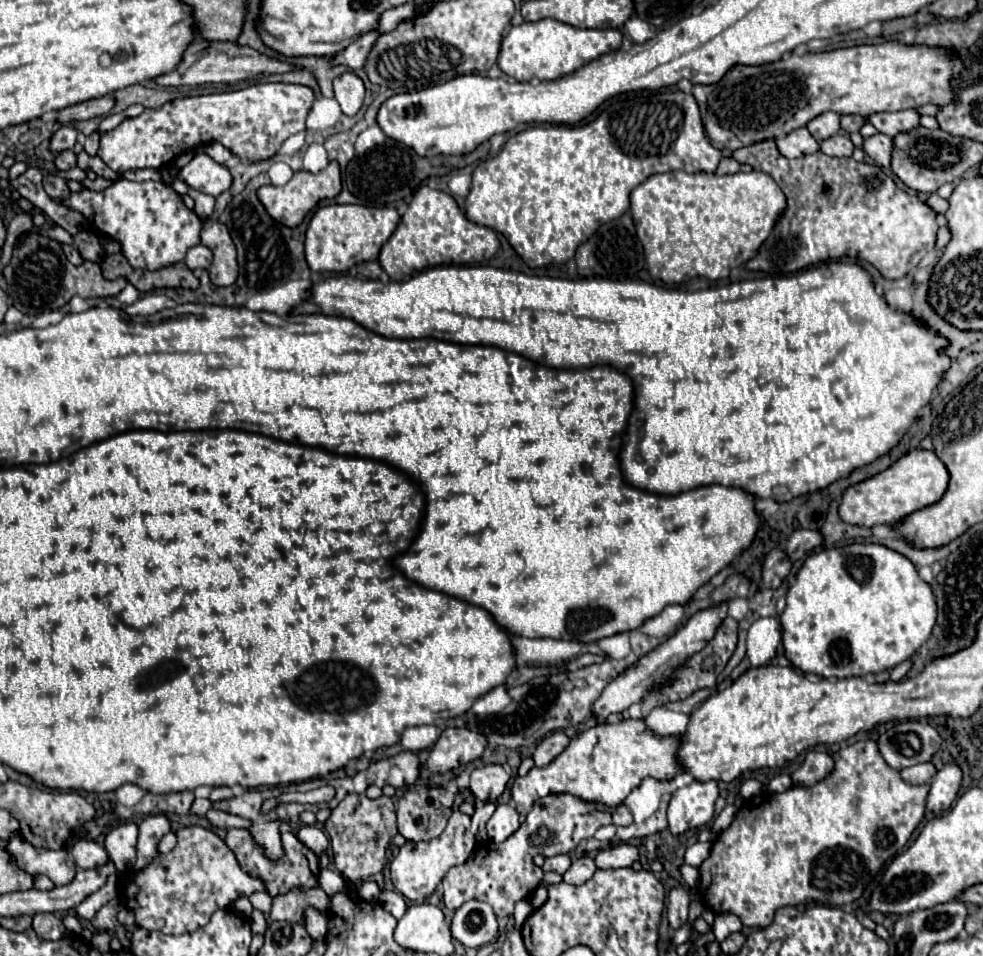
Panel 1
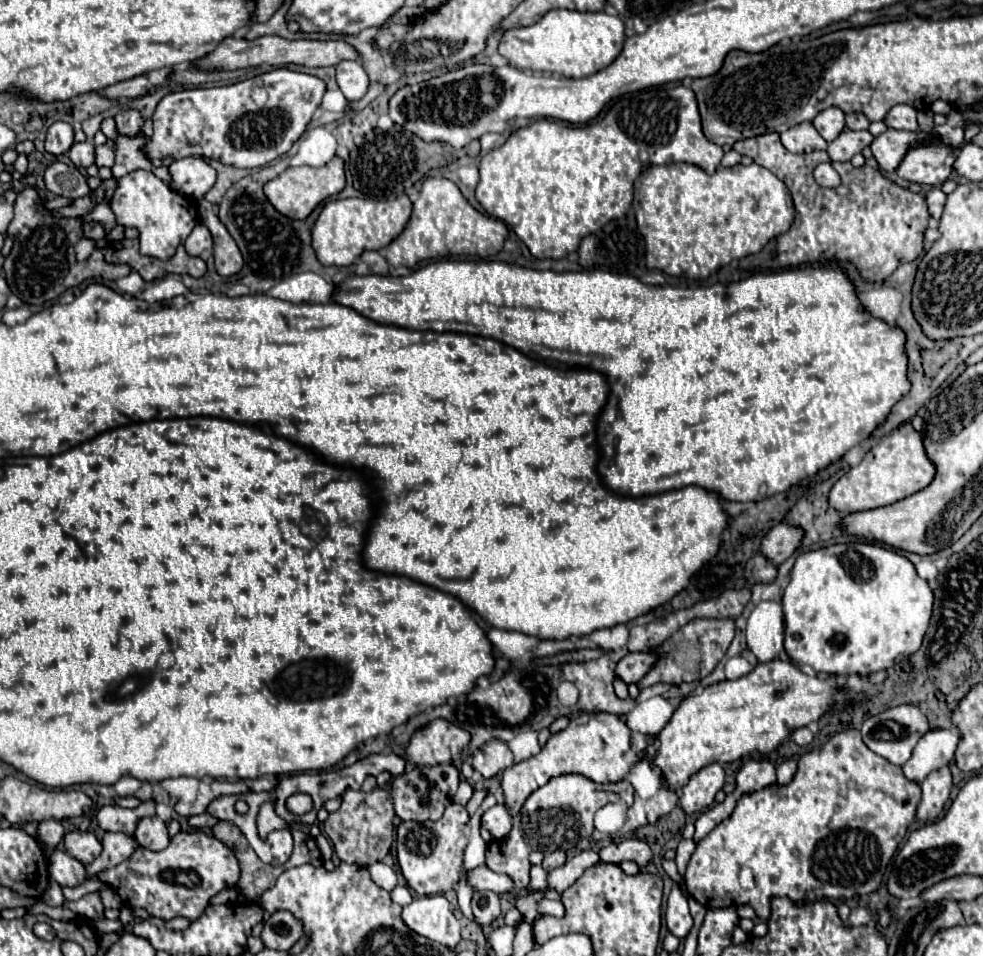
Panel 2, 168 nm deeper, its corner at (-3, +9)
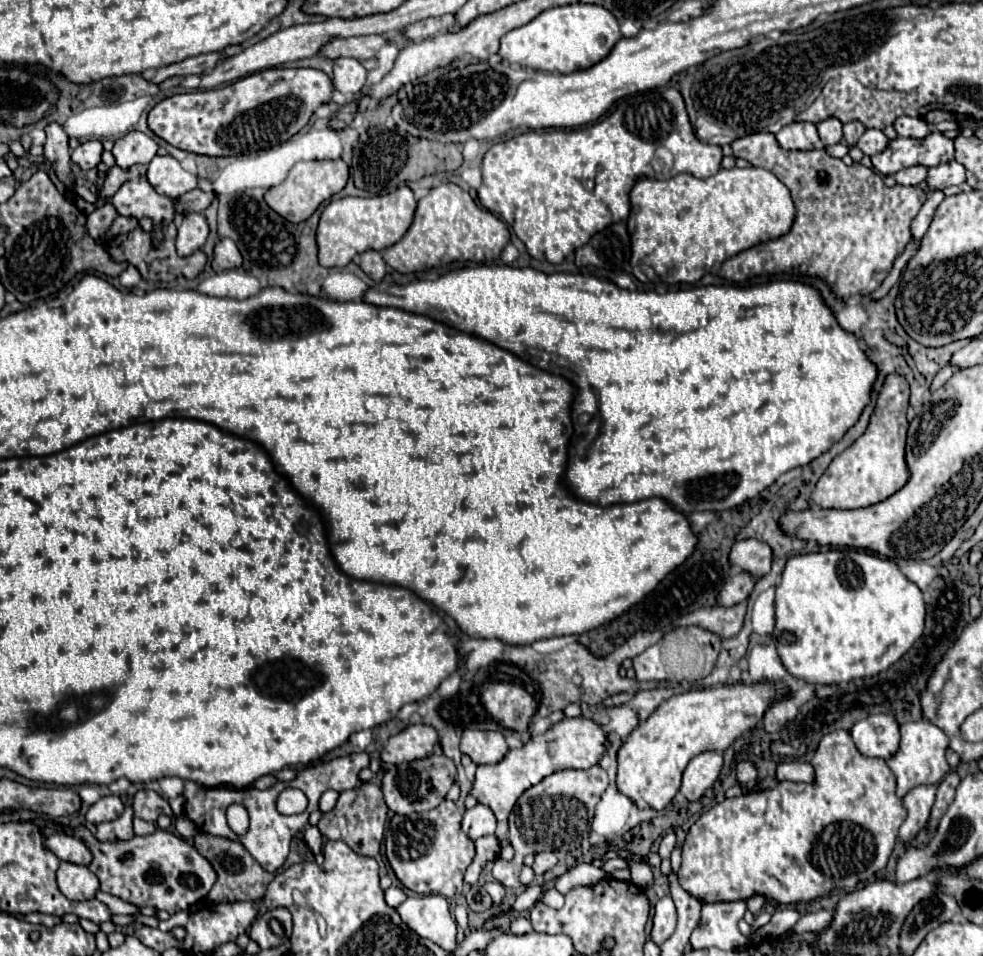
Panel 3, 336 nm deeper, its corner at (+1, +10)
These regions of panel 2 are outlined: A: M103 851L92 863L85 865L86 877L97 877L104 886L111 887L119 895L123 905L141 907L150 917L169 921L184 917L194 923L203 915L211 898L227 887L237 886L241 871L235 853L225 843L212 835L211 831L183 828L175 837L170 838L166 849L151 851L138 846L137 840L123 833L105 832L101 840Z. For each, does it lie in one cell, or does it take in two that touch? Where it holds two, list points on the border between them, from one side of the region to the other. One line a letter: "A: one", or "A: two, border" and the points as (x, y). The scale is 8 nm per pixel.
A: two, border (137, 845), (129, 856), (95, 876)

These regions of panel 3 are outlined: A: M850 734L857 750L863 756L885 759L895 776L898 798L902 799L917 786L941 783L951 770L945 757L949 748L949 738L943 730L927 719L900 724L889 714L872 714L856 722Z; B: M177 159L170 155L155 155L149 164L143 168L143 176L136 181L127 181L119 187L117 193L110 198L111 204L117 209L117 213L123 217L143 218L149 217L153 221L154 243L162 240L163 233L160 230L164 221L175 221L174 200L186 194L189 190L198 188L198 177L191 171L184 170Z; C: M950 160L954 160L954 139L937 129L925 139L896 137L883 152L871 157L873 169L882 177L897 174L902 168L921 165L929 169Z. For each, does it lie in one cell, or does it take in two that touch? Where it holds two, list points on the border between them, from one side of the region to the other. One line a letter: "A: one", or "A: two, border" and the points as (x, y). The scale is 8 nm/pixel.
A: two, border (900, 724), (898, 726), (900, 735), (898, 747), (885, 759)
B: two, border (143, 175), (159, 193), (173, 200)
C: one

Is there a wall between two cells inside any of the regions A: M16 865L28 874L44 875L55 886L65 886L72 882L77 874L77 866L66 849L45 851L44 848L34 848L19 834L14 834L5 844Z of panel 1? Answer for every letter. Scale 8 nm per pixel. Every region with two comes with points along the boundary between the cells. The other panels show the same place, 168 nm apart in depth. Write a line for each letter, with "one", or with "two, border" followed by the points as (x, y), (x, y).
A: one

